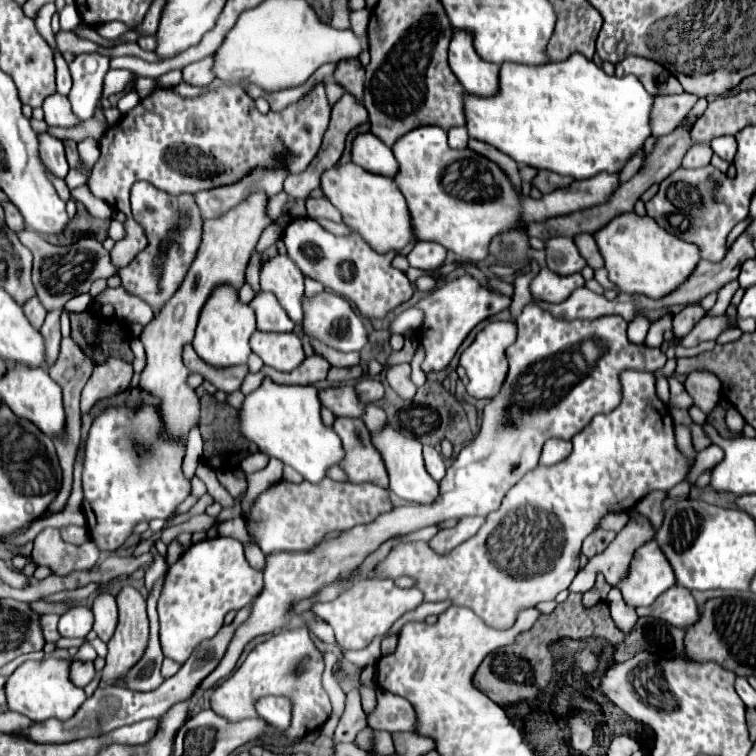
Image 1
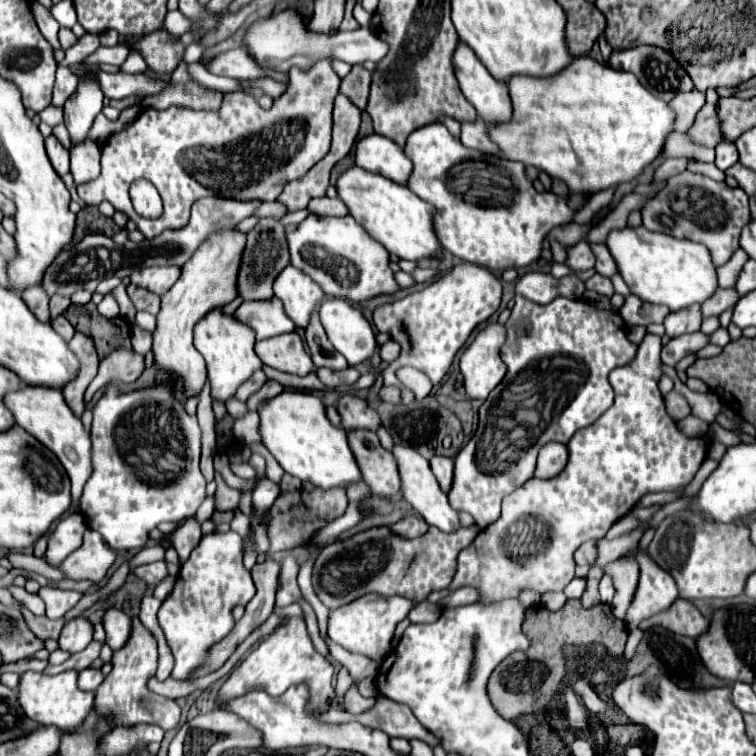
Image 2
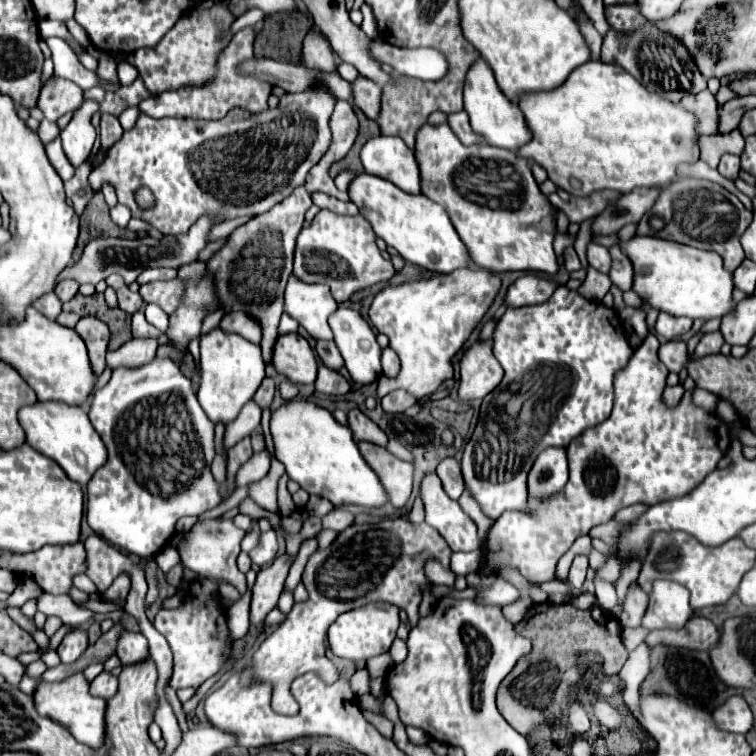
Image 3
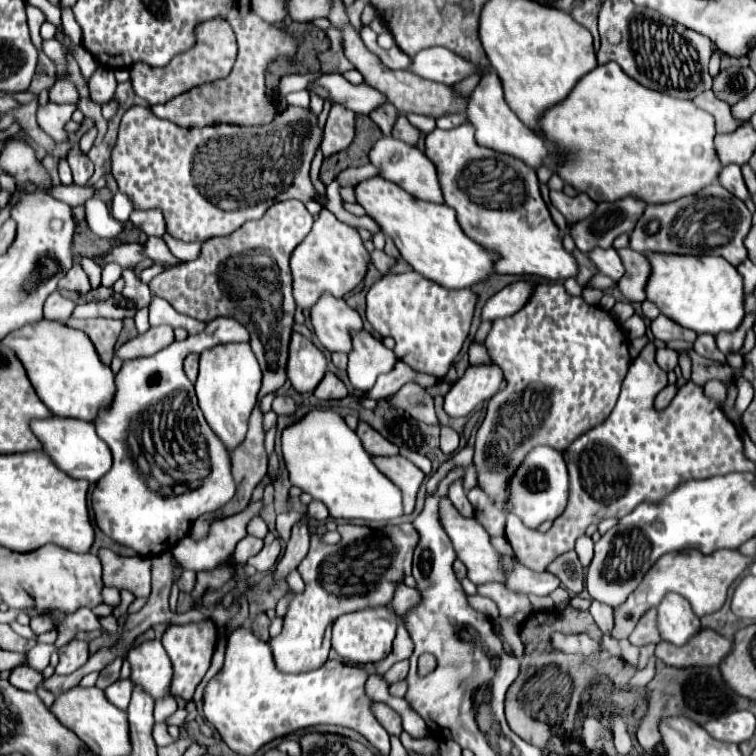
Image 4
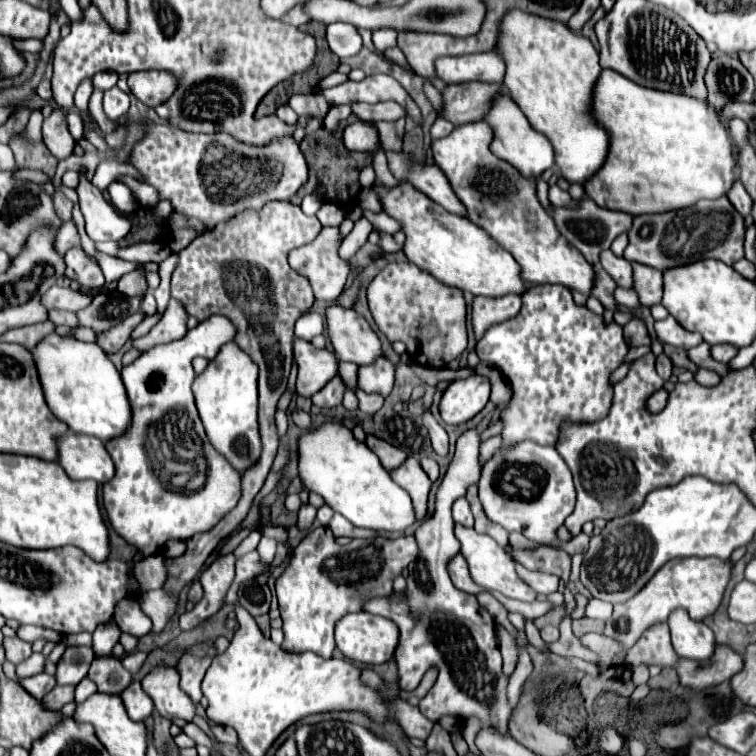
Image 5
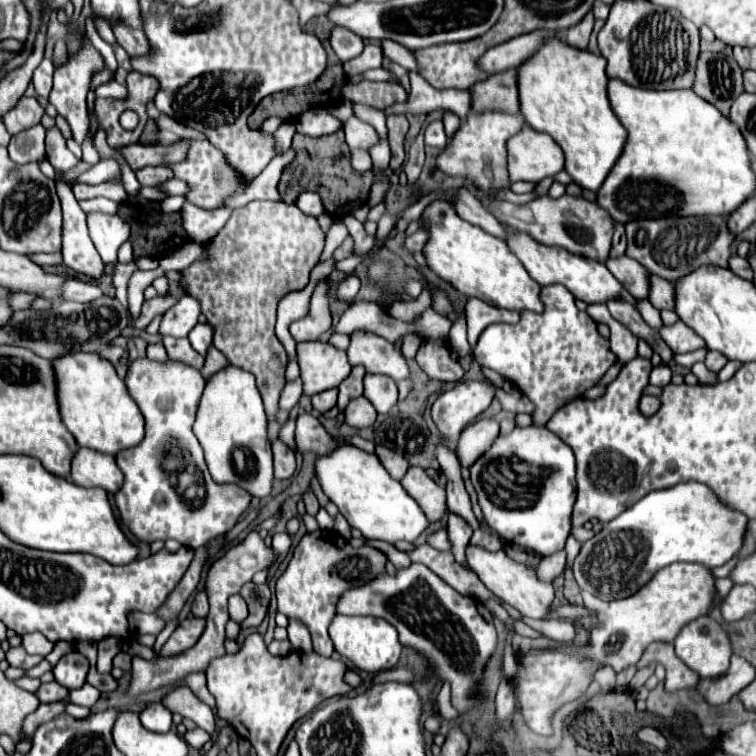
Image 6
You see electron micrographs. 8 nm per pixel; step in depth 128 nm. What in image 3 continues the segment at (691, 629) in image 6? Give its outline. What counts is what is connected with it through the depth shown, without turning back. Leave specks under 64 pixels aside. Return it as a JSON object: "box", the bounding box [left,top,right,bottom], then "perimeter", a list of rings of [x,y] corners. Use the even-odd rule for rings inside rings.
{"box":[642,580,694,630],"perimeter":[[[654,580],[648,598],[648,610],[642,618],[642,626],[648,630],[682,628],[694,614],[688,604],[688,590],[676,582]]]}

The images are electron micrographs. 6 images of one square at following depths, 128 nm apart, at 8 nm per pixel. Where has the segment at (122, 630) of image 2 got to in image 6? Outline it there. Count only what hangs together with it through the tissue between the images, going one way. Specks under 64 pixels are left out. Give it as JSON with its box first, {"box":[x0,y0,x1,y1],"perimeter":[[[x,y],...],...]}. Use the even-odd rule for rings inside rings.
{"box":[162,686,216,732],"perimeter":[[[188,686],[170,688],[168,694],[162,698],[162,704],[168,706],[168,710],[172,714],[180,714],[184,718],[190,718],[206,732],[214,730],[214,722],[216,722],[214,712],[202,700],[198,700]]]}

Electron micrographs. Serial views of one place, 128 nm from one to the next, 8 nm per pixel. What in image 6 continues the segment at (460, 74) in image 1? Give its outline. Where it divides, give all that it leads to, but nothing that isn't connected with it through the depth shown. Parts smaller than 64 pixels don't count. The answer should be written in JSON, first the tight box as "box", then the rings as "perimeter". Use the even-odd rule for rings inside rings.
{"box":[506,124,564,182],"perimeter":[[[524,124],[518,134],[514,134],[506,142],[508,150],[508,172],[510,182],[526,180],[526,182],[540,182],[546,176],[554,176],[564,168],[564,154],[562,148],[544,132],[536,132],[530,124]]]}

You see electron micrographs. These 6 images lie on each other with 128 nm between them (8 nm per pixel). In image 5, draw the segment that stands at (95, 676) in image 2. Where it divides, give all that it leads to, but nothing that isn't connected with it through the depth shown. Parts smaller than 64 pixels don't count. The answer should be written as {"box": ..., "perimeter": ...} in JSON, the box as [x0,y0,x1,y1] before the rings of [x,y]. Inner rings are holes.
{"box":[120,682,154,722],"perimeter":[[[132,682],[128,684],[128,688],[122,690],[120,694],[122,702],[124,702],[124,708],[128,712],[128,716],[136,722],[142,722],[146,720],[150,714],[154,714],[154,704],[150,700],[150,696],[142,690],[140,682]]]}

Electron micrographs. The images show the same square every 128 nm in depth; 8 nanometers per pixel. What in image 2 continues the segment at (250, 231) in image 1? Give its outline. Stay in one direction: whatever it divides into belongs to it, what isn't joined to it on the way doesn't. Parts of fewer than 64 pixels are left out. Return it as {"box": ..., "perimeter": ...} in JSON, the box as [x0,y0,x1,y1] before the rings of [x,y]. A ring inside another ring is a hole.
{"box":[152,228,246,398],"perimeter":[[[224,228],[210,234],[204,244],[196,248],[188,264],[182,266],[182,276],[178,278],[178,282],[162,296],[160,312],[156,316],[156,330],[152,332],[154,364],[160,370],[170,372],[182,380],[186,398],[198,396],[206,382],[206,362],[194,348],[192,330],[210,310],[222,308],[238,296],[236,278],[244,246],[246,234],[238,232],[236,228]]]}

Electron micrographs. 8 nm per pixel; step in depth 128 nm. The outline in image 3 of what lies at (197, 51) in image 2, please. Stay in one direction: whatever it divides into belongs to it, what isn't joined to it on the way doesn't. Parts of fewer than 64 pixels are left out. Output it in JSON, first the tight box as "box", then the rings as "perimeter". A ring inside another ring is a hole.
{"box":[230,8,264,34],"perimeter":[[[252,8],[252,10],[248,10],[246,14],[242,14],[240,18],[236,18],[230,26],[230,32],[232,34],[236,34],[238,30],[242,30],[242,28],[246,28],[246,26],[254,26],[256,22],[260,22],[260,20],[264,20],[264,12],[262,10],[258,10],[258,8]]]}

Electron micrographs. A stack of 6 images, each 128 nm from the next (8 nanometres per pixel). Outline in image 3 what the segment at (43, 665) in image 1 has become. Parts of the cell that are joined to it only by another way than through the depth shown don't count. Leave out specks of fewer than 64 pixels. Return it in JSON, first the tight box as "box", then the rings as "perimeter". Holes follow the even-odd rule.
{"box":[32,672,106,748],"perimeter":[[[82,672],[72,674],[66,680],[60,680],[54,684],[38,680],[38,686],[36,686],[32,698],[34,698],[34,708],[36,708],[36,712],[40,712],[40,716],[46,716],[46,718],[62,724],[78,742],[88,744],[92,748],[96,748],[104,742],[106,702],[88,692],[88,680],[84,678]]]}

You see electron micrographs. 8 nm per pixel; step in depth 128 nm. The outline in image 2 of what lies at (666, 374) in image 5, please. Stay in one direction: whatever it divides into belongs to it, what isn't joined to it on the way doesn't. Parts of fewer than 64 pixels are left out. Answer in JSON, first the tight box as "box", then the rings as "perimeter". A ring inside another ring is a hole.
{"box":[662,332,710,366],"perimeter":[[[698,332],[692,334],[682,334],[678,338],[672,338],[664,348],[662,348],[662,362],[668,366],[674,366],[680,358],[694,354],[696,350],[704,348],[710,342],[710,336]]]}

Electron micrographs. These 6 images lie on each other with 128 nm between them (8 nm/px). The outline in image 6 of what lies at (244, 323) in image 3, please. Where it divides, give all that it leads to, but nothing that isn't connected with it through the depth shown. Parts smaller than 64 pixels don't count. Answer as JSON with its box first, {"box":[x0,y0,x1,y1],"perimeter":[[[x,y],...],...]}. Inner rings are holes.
{"box":[114,324,252,548],"perimeter":[[[196,324],[192,328],[192,332],[188,334],[188,340],[190,340],[190,344],[198,354],[205,356],[208,348],[212,346],[212,328],[210,328],[210,324]],[[136,358],[128,366],[124,382],[144,414],[146,434],[136,448],[120,450],[114,456],[118,468],[124,474],[122,488],[114,492],[114,502],[120,518],[126,528],[146,544],[154,540],[174,538],[188,548],[200,548],[208,540],[228,532],[252,500],[250,492],[246,492],[238,484],[216,484],[210,478],[202,446],[192,432],[192,424],[196,420],[196,404],[202,396],[206,380],[200,372],[184,362],[156,362],[150,358]],[[190,460],[198,468],[192,466]],[[162,466],[166,472],[162,470]],[[188,488],[192,488],[192,492],[188,492]],[[198,500],[202,502],[192,508],[192,504],[196,504]],[[186,502],[190,502],[190,506]]]}

